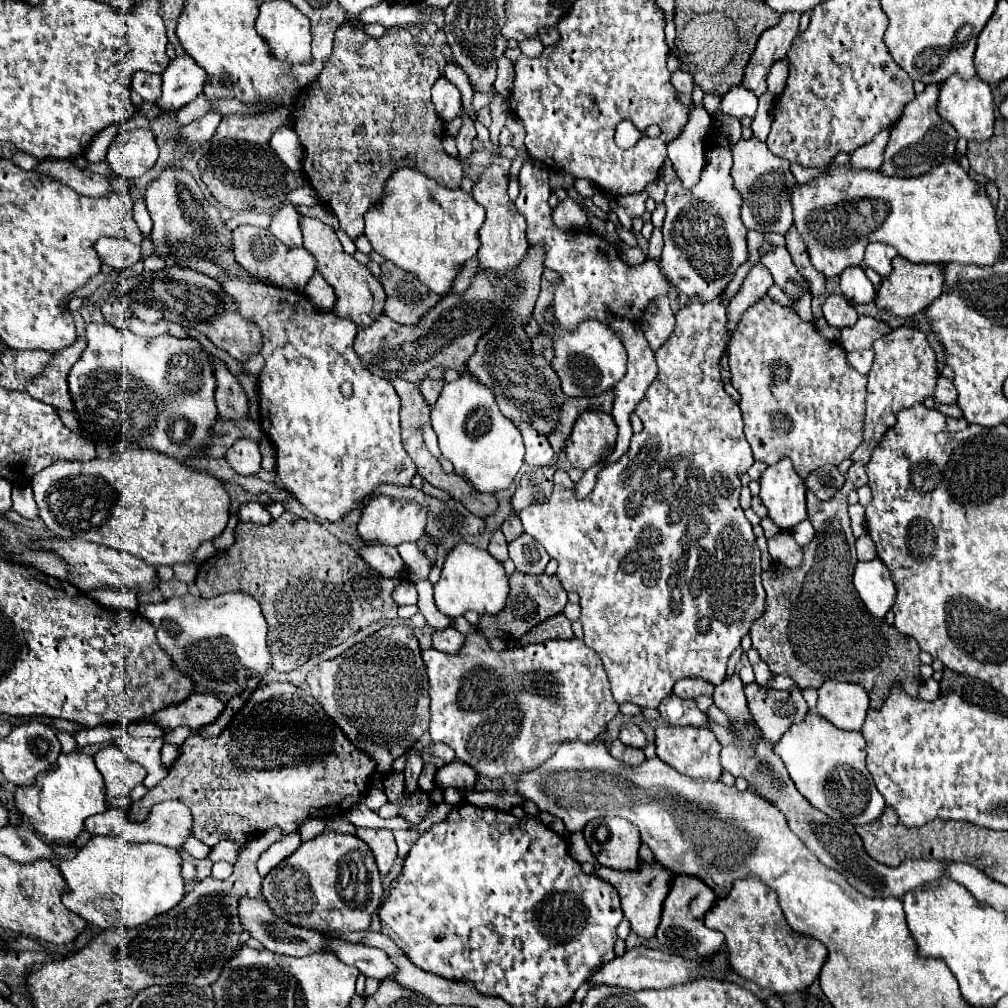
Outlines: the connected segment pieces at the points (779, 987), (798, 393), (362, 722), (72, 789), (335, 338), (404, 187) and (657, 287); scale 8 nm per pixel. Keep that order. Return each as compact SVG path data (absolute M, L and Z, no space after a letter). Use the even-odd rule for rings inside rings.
M759 878L737 880L727 898L721 898L705 914L705 926L723 932L729 966L739 976L777 994L797 992L811 986L827 958L827 948L819 940L805 938L789 928L777 906L777 894L773 894L773 890L769 890Z
M765 296L763 300L755 302L753 306L749 306L745 310L745 314L741 316L739 320L739 326L729 342L729 368L731 368L731 384L733 388L741 394L741 400L739 400L739 406L741 406L741 412L743 412L743 420L745 420L745 436L747 436L747 442L753 450L753 456L755 460L761 460L765 464L775 464L779 462L781 458L791 458L793 460L793 468L795 472L801 476L801 478L807 478L813 470L821 468L821 466L837 466L841 464L843 460L847 460L853 450L861 444L861 410L865 410L865 376L859 374L857 370L853 370L847 360L845 360L845 350L837 344L837 342L831 342L827 338L823 338L817 328L805 320L801 320L797 316L797 312L793 308L785 308L785 306L779 306L777 302L773 302L769 296Z
M385 626L341 656L321 662L307 674L307 686L345 736L375 758L377 772L387 772L429 728L427 674L409 626Z
M79 752L59 754L57 762L51 770L43 776L37 774L33 786L17 786L13 794L15 810L21 816L21 822L27 820L27 826L41 836L47 844L67 844L71 846L73 840L83 832L85 820L93 814L101 814L107 810L105 802L105 786L101 772L93 764L93 756L85 756Z
M223 270L223 276L217 278L217 282L221 284L221 288L233 298L233 302L237 304L237 310L239 314L257 324L261 334L263 334L263 346L259 350L259 354L265 358L265 366L263 370L259 372L259 422L261 422L261 428L265 430L265 434L271 438L273 446L275 446L275 452L277 452L277 476L281 478L283 486L295 494L295 498L309 510L313 512L317 518L323 518L323 520L329 520L329 522L339 522L349 510L357 510L361 508L361 502L365 498L371 496L373 488L379 486L379 484L397 484L397 486L411 486L411 478L415 476L415 464L413 460L409 458L409 454L405 452L403 444L401 444L401 434L399 434L399 396L397 392L393 390L391 382L385 380L385 378L379 378L375 374L371 374L363 364L361 360L357 358L355 350L353 350L353 340L355 340L355 334L357 334L357 324L349 318L339 318L335 316L333 312L321 312L317 310L309 298L303 294L303 292L297 292L297 290L287 290L287 288L277 288L277 286L271 286L271 284L265 284L253 276L235 276L233 272L229 270ZM343 386L351 386L351 394L347 396L343 392Z
M401 168L389 178L379 204L365 214L365 236L373 252L413 274L431 292L445 296L463 264L477 254L483 222L485 208L471 194L445 188L417 170Z
M527 158L521 172L521 194L515 200L517 210L527 220L527 240L529 244L545 244L545 268L559 272L561 280L555 284L555 318L561 326L573 328L585 318L595 318L607 324L609 316L639 320L645 306L657 296L667 294L669 284L661 274L661 268L655 260L645 260L639 266L627 266L619 256L613 244L607 244L597 234L587 232L567 232L559 230L551 220L549 200L549 170L543 162Z

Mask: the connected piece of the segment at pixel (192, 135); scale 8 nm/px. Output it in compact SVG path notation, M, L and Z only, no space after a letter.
M209 110L209 112L207 112L205 116L201 116L199 120L183 126L181 134L183 134L183 138L185 138L185 142L187 142L189 146L195 146L195 144L207 142L207 140L215 134L219 122L221 122L221 114L215 112L215 110Z

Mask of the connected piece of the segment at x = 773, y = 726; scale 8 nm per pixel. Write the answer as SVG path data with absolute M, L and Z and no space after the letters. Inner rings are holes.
M759 684L745 686L747 706L761 728L763 738L769 742L779 742L779 738L793 726L805 720L807 702L799 688L793 690L769 690Z

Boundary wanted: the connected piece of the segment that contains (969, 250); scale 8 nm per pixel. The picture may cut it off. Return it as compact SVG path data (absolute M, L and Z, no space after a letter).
M947 160L943 164L939 164L937 168L933 168L931 172L917 176L917 178L897 178L897 176L887 176L881 170L857 170L851 168L851 164L841 164L837 166L833 172L829 174L821 174L817 178L813 178L807 184L795 184L793 194L791 194L791 202L793 202L793 226L797 230L797 234L801 236L801 240L807 246L807 254L811 258L811 264L815 266L815 270L819 270L825 278L833 278L839 276L847 266L857 266L863 260L863 252L865 246L869 242L883 242L893 246L905 260L913 262L913 264L949 264L949 262L959 262L959 264L977 264L977 266L991 266L993 262L999 260L1001 256L1001 236L997 230L997 222L995 222L995 208L991 206L991 200L985 192L985 188L981 184L977 184L975 180L969 178L969 174L957 164L957 160Z

